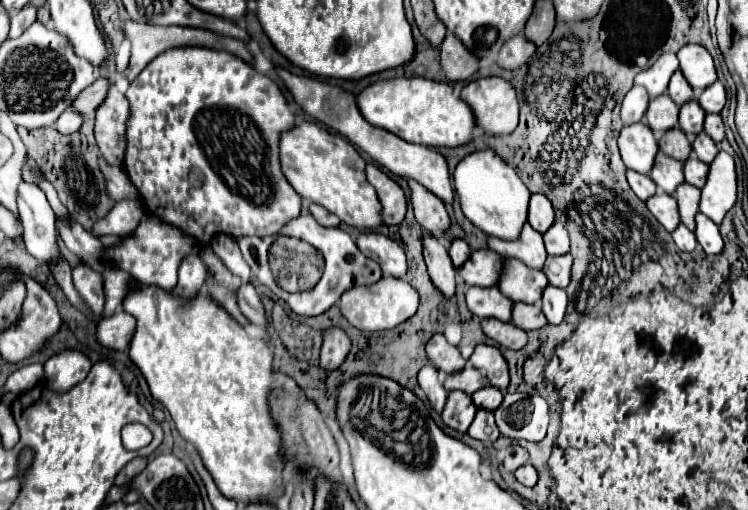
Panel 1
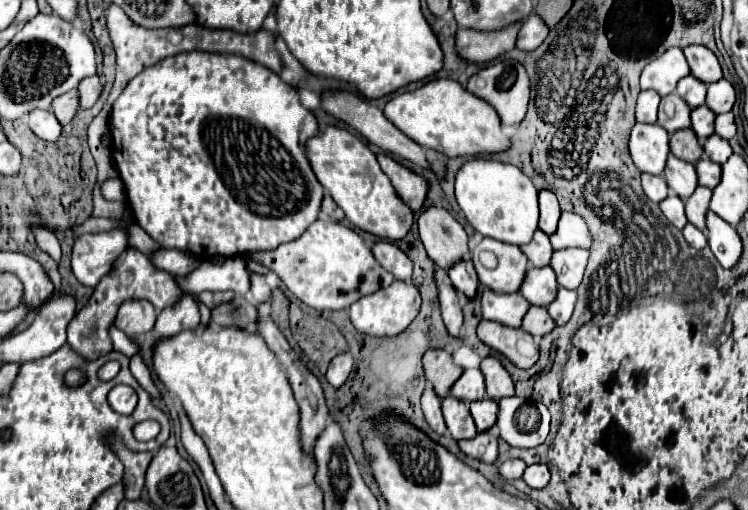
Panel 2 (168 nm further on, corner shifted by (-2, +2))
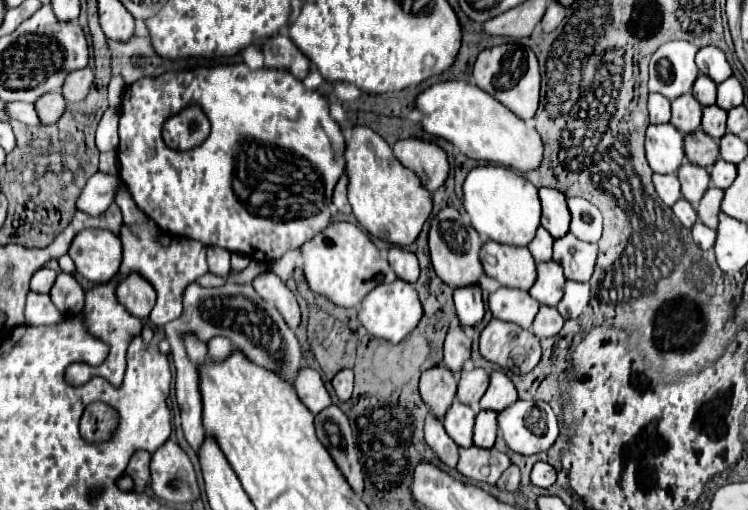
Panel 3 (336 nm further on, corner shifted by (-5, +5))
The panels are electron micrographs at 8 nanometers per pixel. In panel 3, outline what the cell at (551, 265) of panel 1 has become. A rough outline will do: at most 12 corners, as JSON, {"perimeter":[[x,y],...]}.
{"perimeter":[[572,234],[554,240],[566,280],[590,280],[596,244]]}

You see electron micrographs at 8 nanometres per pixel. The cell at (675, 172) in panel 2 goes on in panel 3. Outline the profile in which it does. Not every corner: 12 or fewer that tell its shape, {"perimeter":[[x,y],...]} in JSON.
{"perimeter":[[682,164],[682,196],[696,206],[710,186],[708,170]]}

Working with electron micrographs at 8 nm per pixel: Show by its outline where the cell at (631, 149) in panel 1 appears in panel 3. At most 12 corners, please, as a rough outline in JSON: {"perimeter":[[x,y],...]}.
{"perimeter":[[650,124],[644,150],[652,172],[672,174],[684,162],[682,134]]}

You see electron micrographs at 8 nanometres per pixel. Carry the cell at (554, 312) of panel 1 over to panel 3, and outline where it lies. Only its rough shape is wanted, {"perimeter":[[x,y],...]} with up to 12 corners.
{"perimeter":[[568,280],[556,308],[564,320],[582,314],[590,286]]}

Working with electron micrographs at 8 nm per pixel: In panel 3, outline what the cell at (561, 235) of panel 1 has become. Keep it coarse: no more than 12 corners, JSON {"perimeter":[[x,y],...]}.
{"perimeter":[[568,198],[570,232],[584,242],[602,234],[600,210],[584,198]]}

